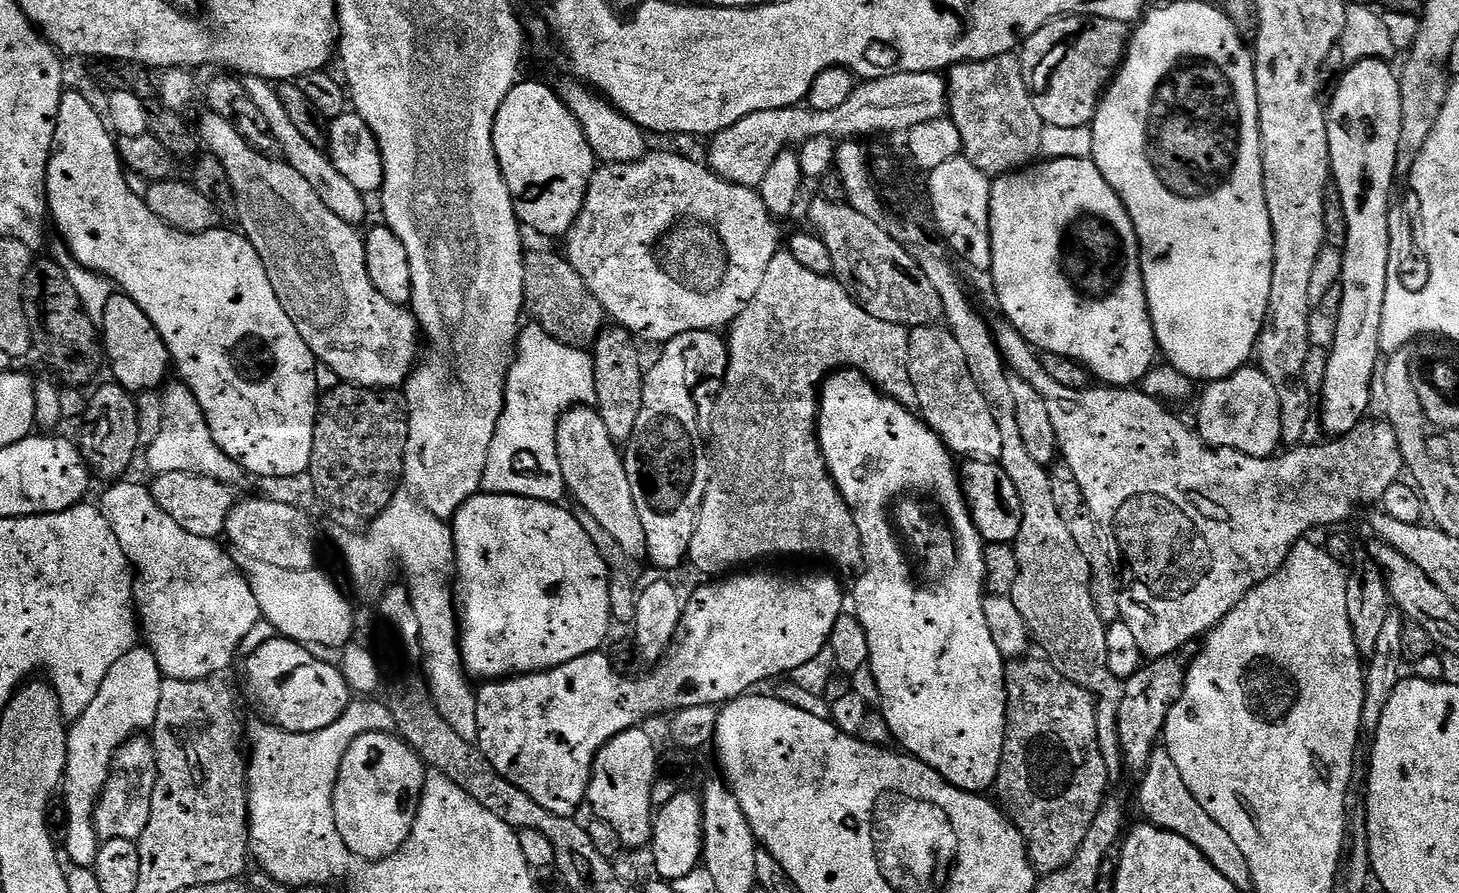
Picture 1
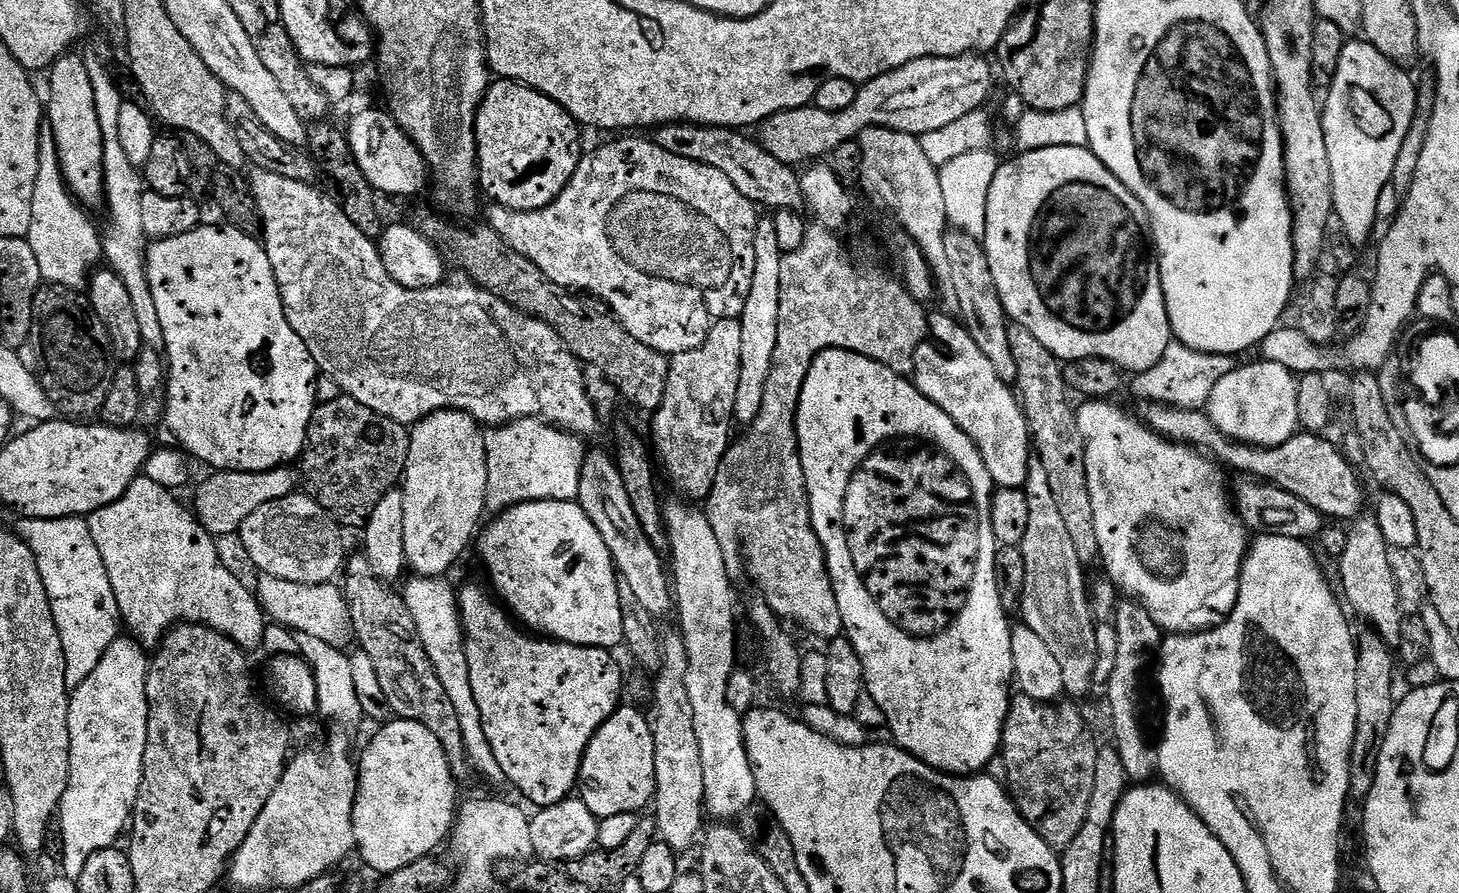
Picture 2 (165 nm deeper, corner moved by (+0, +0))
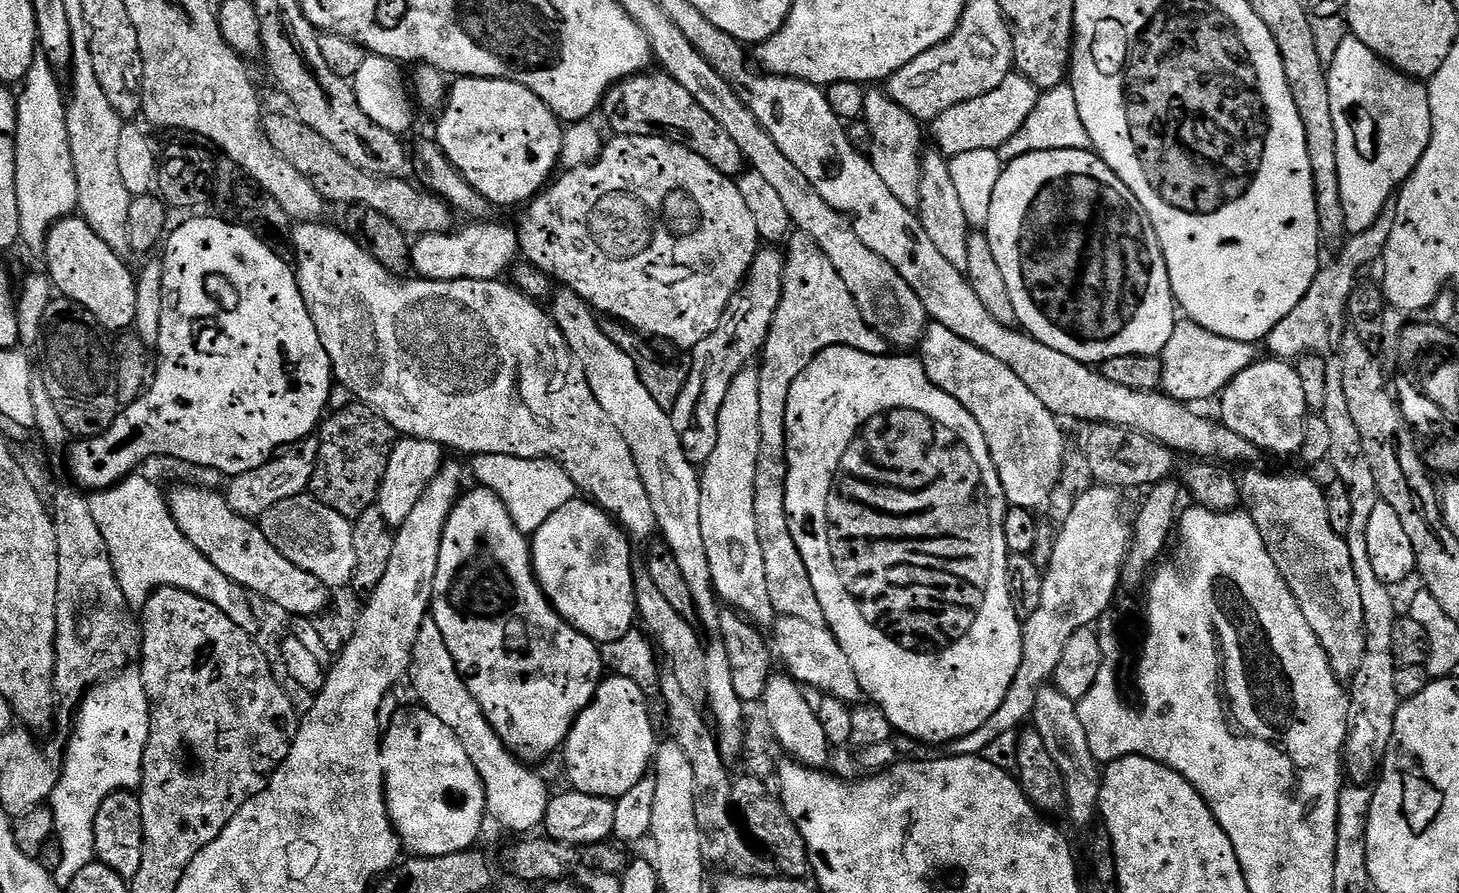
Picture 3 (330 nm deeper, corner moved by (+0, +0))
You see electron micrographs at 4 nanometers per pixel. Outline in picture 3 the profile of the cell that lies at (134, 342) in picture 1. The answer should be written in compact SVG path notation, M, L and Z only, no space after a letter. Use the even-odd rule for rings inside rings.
M73 214L59 220L50 231L42 253L48 263L46 275L52 287L63 299L90 310L94 318L109 334L120 334L136 323L136 276L127 268L125 257L119 256L79 215Z

